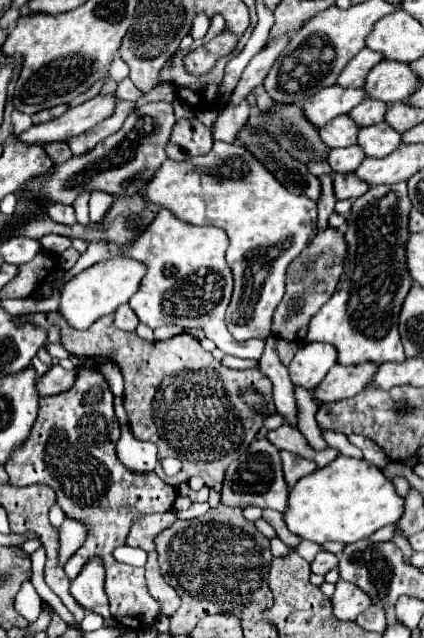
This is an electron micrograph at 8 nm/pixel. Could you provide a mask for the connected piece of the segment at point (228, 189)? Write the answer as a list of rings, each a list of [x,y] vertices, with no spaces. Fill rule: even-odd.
[[[215,141],[213,149],[207,155],[187,159],[185,163],[167,159],[161,165],[161,171],[157,171],[157,175],[149,181],[149,187],[145,187],[143,197],[169,209],[175,217],[183,221],[189,221],[193,225],[215,225],[227,231],[231,243],[227,251],[227,263],[233,269],[235,277],[233,299],[227,307],[225,317],[229,333],[237,341],[245,341],[251,337],[265,339],[265,335],[271,335],[271,315],[285,293],[285,269],[291,259],[295,259],[317,233],[317,203],[305,199],[303,195],[289,193],[275,179],[275,175],[265,165],[261,165],[257,157],[245,147],[223,141]]]

